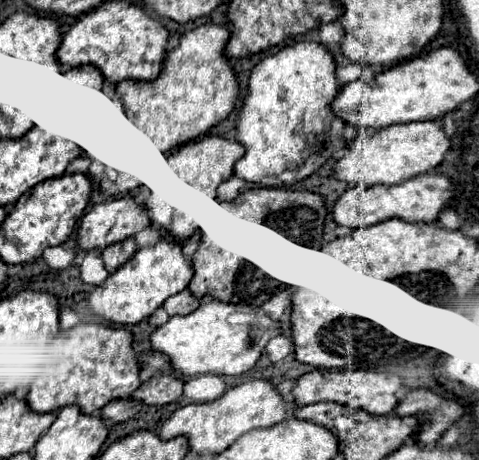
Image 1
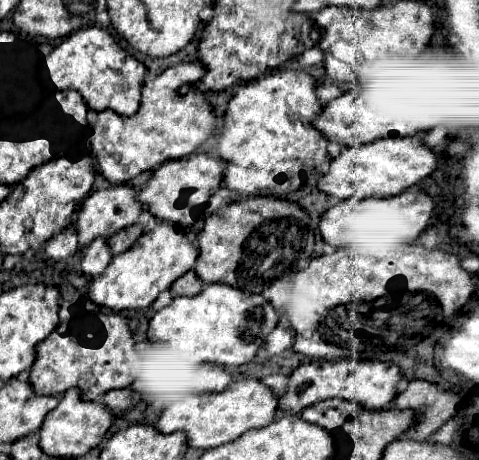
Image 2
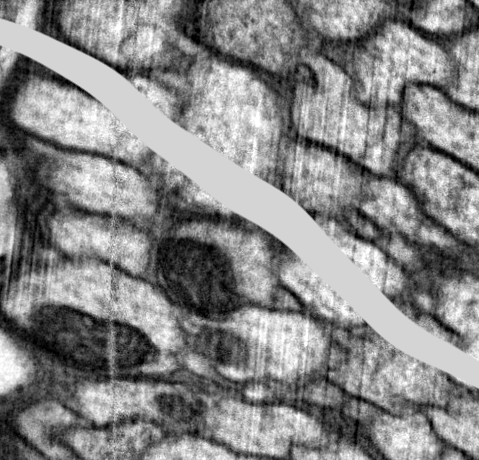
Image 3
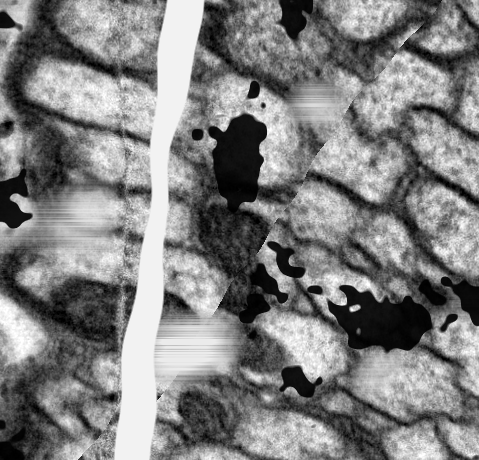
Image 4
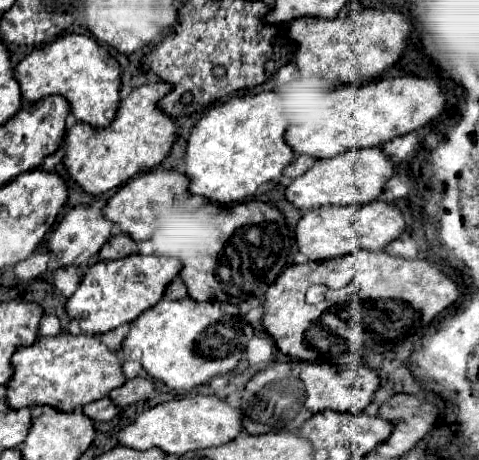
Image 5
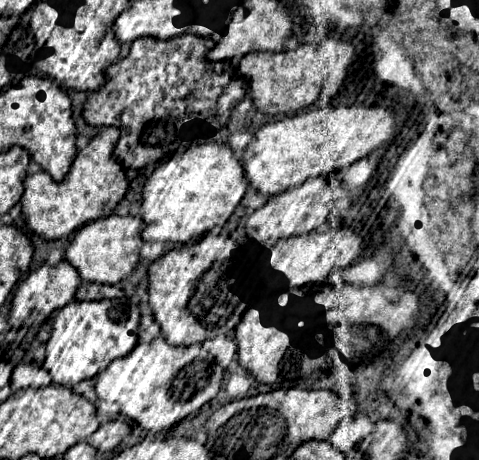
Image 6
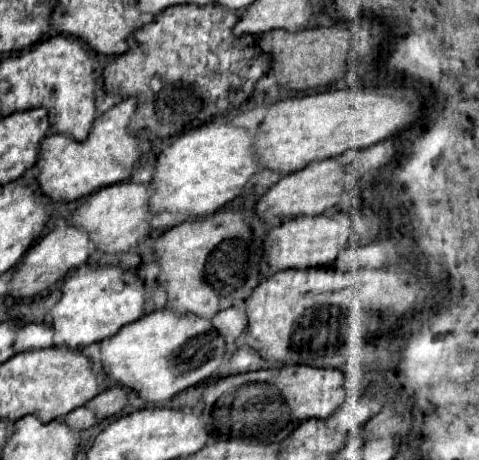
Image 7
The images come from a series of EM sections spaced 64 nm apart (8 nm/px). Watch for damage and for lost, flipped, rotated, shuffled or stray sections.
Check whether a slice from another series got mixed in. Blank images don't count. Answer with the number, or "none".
none

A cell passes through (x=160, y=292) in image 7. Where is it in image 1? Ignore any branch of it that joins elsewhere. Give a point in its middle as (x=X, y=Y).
(x=183, y=303)

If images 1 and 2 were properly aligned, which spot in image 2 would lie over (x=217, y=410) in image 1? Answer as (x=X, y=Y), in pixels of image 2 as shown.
(x=221, y=402)

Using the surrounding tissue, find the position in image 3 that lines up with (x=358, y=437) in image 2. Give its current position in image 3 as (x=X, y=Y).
(x=110, y=453)

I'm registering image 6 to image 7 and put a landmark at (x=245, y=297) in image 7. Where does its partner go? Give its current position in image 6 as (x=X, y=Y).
(x=231, y=325)

